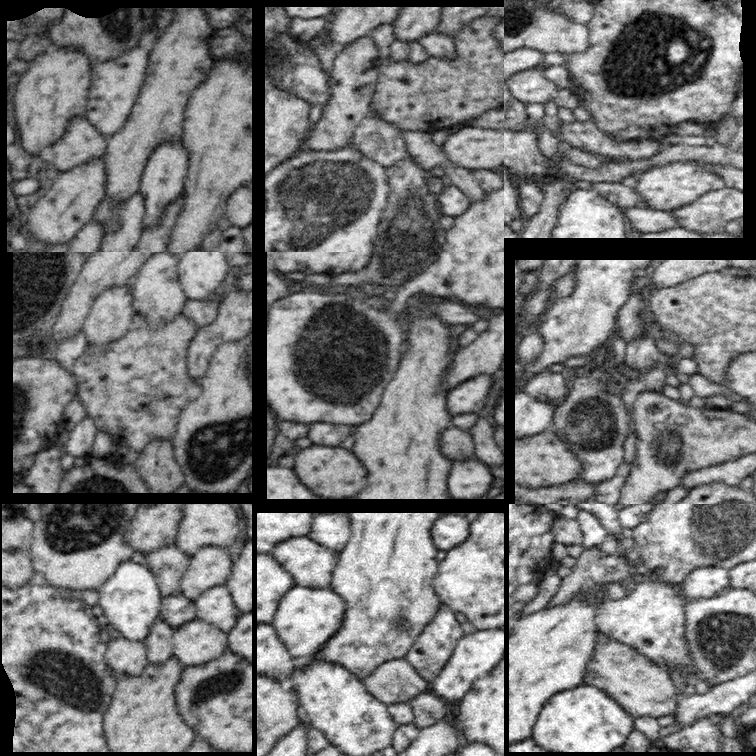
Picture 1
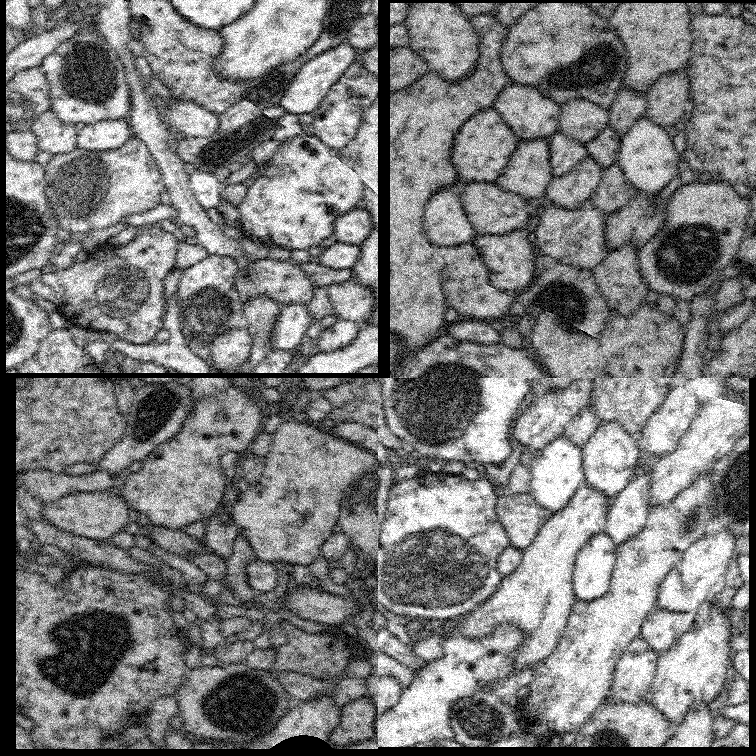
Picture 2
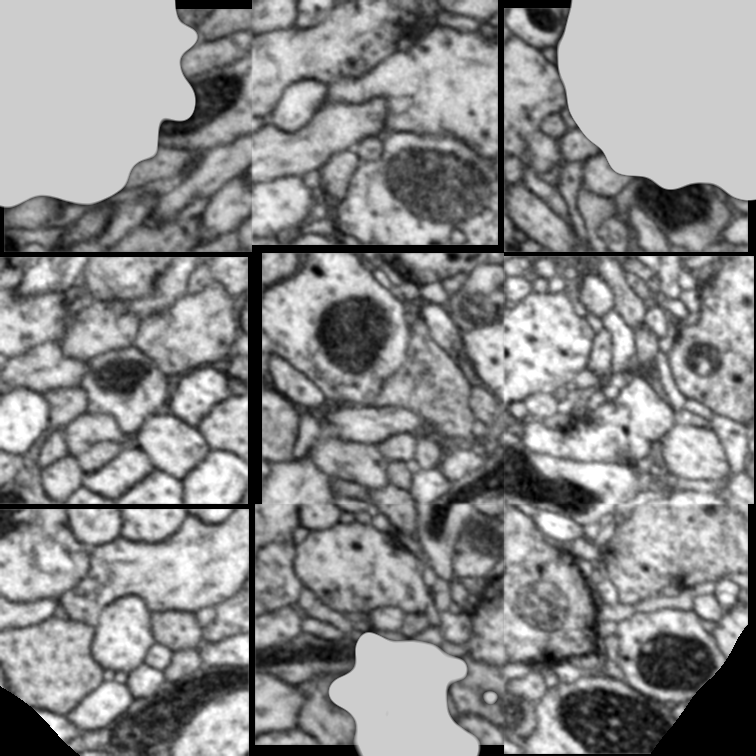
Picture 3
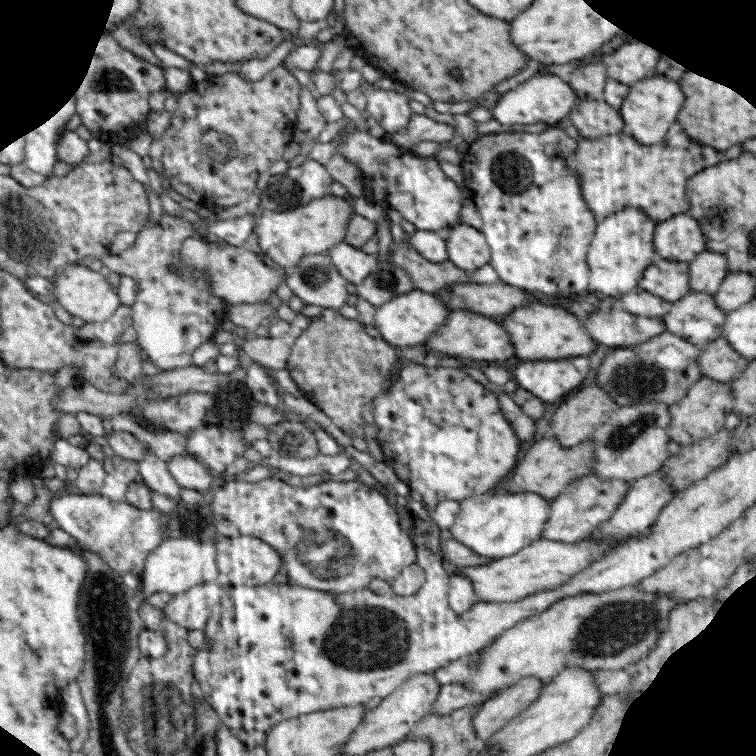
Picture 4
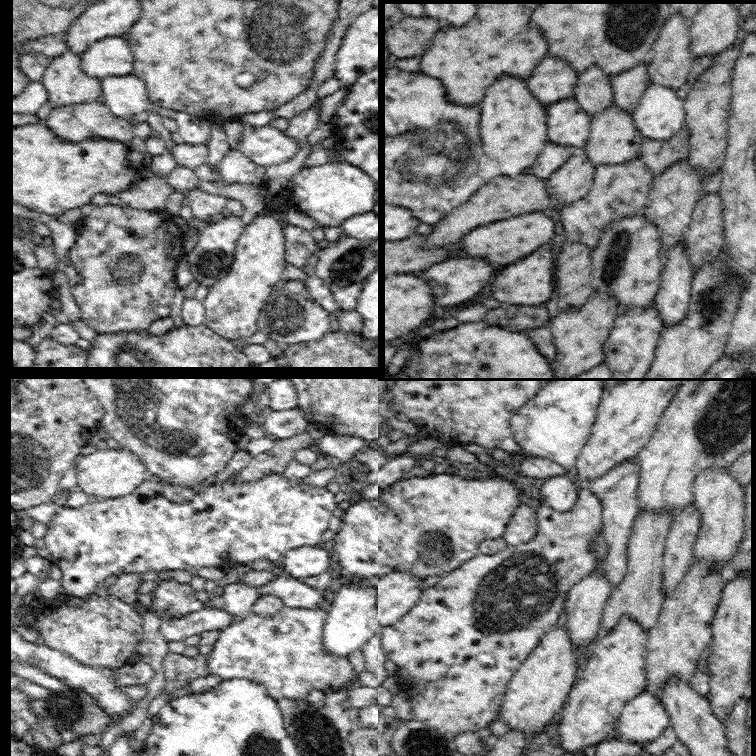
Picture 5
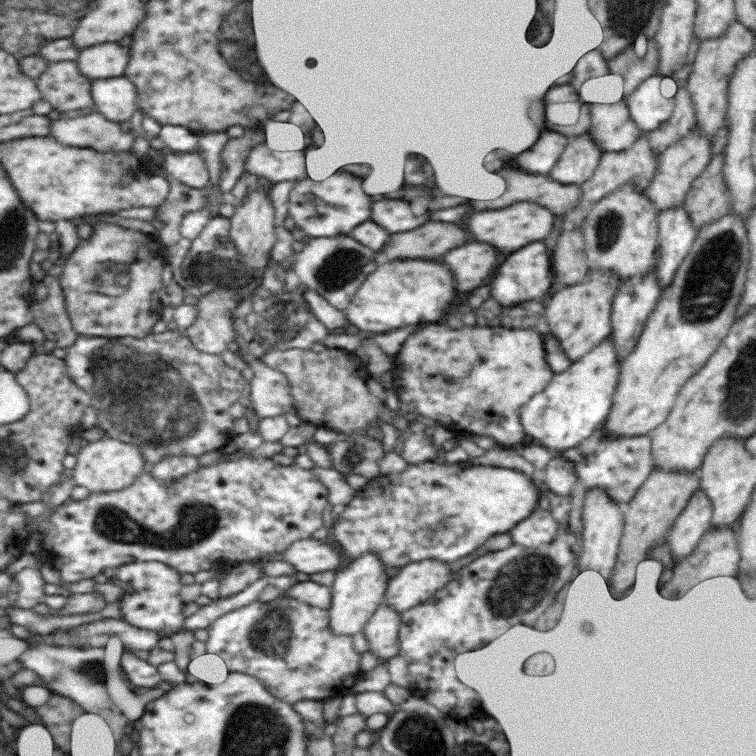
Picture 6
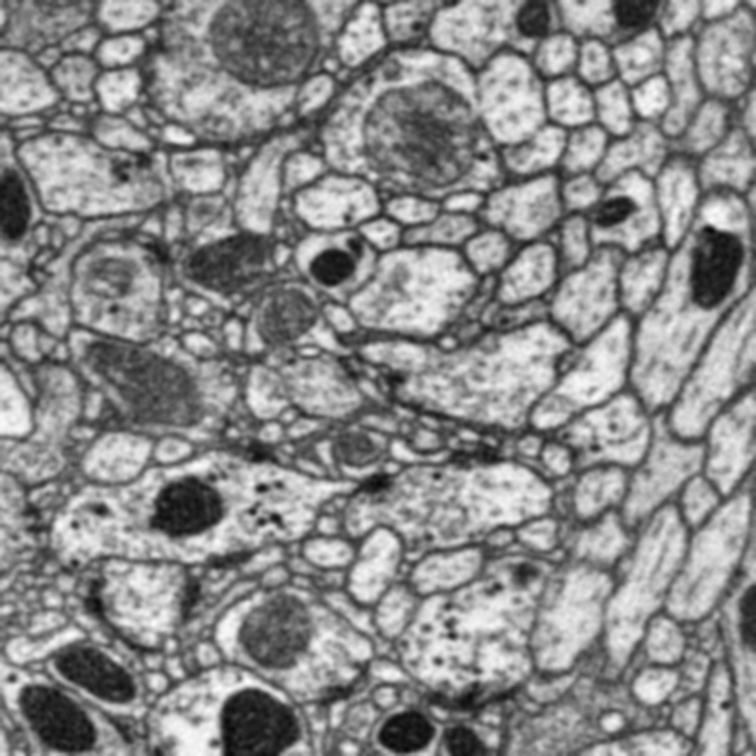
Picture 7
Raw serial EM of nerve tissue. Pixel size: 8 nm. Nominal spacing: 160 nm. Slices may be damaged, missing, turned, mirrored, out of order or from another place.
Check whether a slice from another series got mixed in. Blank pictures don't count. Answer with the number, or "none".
none

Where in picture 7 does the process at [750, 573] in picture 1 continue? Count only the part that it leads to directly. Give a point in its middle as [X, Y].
[75, 75]

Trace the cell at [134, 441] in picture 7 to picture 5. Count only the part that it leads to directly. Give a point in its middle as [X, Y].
[111, 473]

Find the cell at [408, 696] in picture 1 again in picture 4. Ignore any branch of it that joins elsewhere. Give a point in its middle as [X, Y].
[592, 119]

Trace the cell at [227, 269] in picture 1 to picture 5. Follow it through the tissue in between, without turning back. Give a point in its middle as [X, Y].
[556, 424]

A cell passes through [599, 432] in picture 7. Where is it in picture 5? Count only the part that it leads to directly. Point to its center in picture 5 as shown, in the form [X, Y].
[618, 491]

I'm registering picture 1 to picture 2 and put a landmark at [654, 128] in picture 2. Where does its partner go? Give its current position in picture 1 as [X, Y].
[129, 645]

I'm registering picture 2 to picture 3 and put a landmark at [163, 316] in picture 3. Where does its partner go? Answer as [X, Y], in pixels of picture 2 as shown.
[588, 308]

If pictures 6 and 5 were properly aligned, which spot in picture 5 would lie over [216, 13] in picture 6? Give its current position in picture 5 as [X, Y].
[229, 1]

